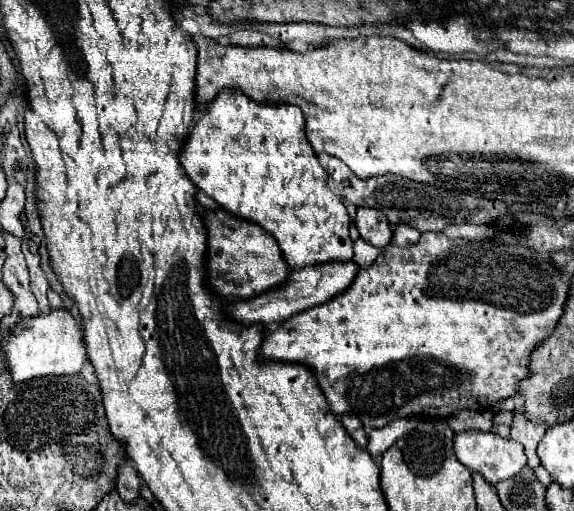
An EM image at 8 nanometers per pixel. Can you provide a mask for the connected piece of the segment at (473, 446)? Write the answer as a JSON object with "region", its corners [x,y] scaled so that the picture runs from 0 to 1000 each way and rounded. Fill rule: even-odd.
{"region":[[[828,841],[800,845],[789,853],[789,881],[807,912],[814,912],[821,924],[838,928],[852,947],[866,947],[869,939],[890,935],[904,928],[911,916],[918,916],[911,873],[890,857],[873,857],[859,845],[828,845]]]}

